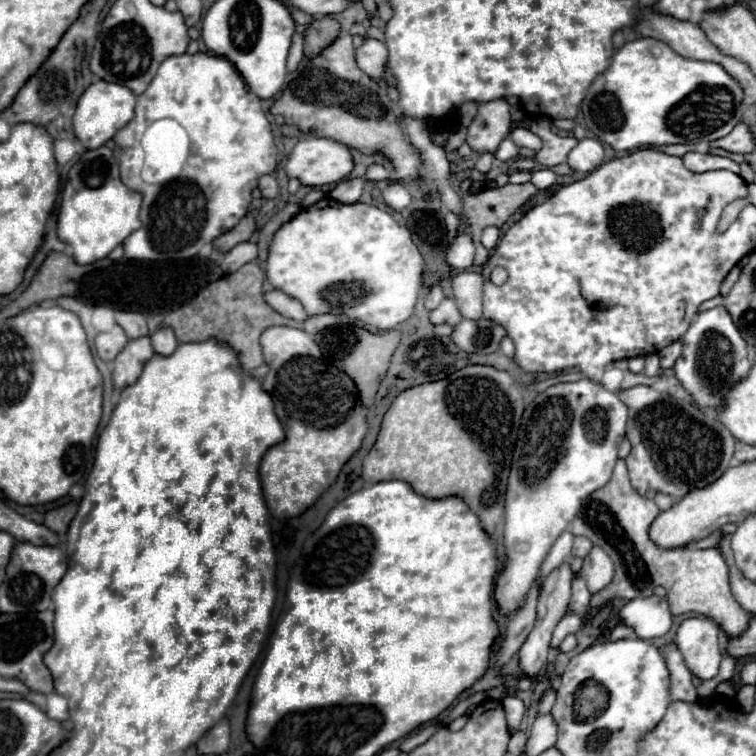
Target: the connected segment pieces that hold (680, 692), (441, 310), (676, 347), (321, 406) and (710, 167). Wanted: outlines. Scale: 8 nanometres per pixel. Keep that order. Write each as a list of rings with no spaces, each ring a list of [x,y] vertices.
[[[675,645],[665,647],[665,659],[671,671],[671,699],[673,701],[687,701],[687,703],[697,703],[699,695],[693,685],[693,675],[685,667],[683,657]]]
[[[443,299],[441,305],[431,311],[431,323],[433,325],[441,325],[441,323],[455,325],[459,321],[461,321],[461,313],[457,311],[457,305],[453,299]]]
[[[675,341],[671,345],[667,345],[665,349],[661,349],[659,353],[659,359],[661,359],[661,369],[669,369],[673,367],[673,363],[679,359],[681,355],[681,341]]]
[[[269,327],[261,335],[261,349],[263,359],[269,365],[269,373],[263,377],[261,387],[271,395],[275,403],[275,413],[285,429],[285,441],[269,447],[269,451],[263,455],[259,477],[269,511],[277,519],[289,519],[301,515],[307,507],[311,507],[321,497],[321,493],[329,489],[329,485],[337,479],[345,461],[359,449],[367,433],[367,421],[357,399],[355,383],[335,365],[327,365],[323,361],[321,349],[311,339],[311,335],[293,327]]]
[[[687,153],[683,157],[683,165],[693,173],[705,173],[705,171],[715,171],[715,169],[727,169],[727,171],[739,173],[739,165],[735,161],[727,157],[707,155],[707,153]]]

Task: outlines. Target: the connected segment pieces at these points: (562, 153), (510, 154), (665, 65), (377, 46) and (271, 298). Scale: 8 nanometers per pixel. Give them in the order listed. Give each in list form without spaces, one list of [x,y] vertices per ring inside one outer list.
[[[541,117],[531,123],[531,131],[543,141],[543,147],[537,151],[535,161],[545,167],[555,167],[567,161],[567,155],[577,145],[577,139],[573,135],[557,135],[549,129],[549,125],[551,121],[547,117]]]
[[[507,137],[501,145],[499,145],[499,149],[497,149],[497,153],[495,153],[495,157],[499,159],[499,161],[509,161],[509,159],[515,159],[515,157],[519,157],[519,147]]]
[[[635,39],[615,51],[611,67],[597,77],[581,103],[587,129],[615,151],[633,151],[647,145],[673,145],[715,141],[725,137],[741,121],[743,91],[739,83],[719,65],[677,55],[667,43],[655,39]]]
[[[365,39],[355,51],[357,67],[369,77],[381,77],[387,65],[387,47],[379,39]]]
[[[275,289],[273,291],[265,291],[263,299],[265,299],[265,303],[269,307],[273,307],[277,313],[281,313],[281,315],[285,315],[289,319],[297,319],[297,321],[305,321],[307,319],[307,313],[305,313],[303,305],[297,299],[289,297],[289,295],[281,293],[281,291],[275,291]]]

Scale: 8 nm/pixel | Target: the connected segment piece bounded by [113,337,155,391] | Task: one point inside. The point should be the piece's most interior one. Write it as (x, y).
(129, 363)

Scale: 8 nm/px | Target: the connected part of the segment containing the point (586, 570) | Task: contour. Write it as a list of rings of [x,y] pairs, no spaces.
[[[593,547],[587,557],[583,557],[583,567],[579,569],[581,579],[587,583],[591,593],[601,591],[603,587],[607,587],[613,579],[613,561],[609,559],[609,555],[605,555],[605,551],[601,551],[601,547]]]

